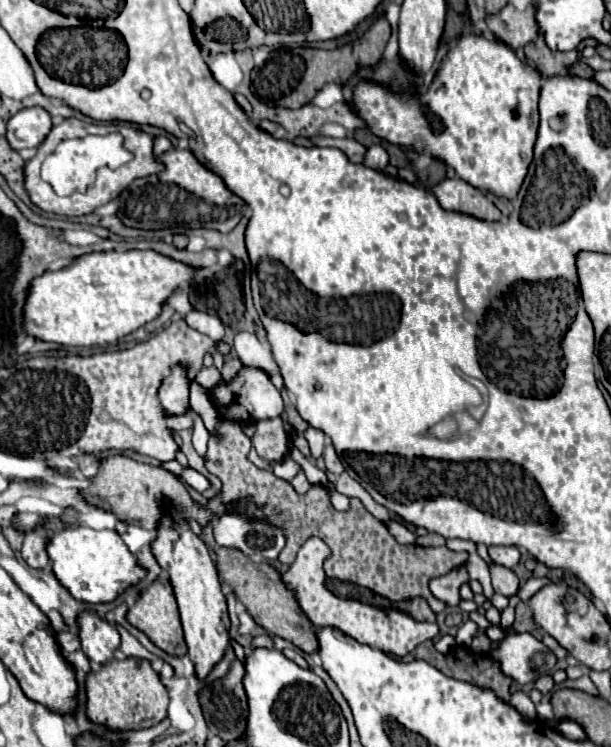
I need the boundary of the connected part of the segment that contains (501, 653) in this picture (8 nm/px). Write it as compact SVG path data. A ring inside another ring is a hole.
M508 634L498 648L488 652L490 658L500 662L500 670L518 684L532 684L536 678L550 674L556 656L532 634Z

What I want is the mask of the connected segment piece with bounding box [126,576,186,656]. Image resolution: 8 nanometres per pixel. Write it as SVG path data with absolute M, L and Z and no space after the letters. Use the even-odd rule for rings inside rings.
M166 576L156 578L142 594L140 598L134 602L134 606L128 608L126 612L126 620L136 626L140 632L144 632L160 650L164 650L166 654L172 656L184 656L186 654L186 642L184 642L184 632L182 632L182 624L180 624L180 616L178 616L178 606L176 606L176 598L170 586L170 580Z

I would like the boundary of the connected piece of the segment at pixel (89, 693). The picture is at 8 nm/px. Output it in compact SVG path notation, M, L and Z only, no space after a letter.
M142 658L108 660L98 672L88 672L86 676L86 716L90 722L110 730L150 728L166 718L168 702L168 690L162 686L150 662Z

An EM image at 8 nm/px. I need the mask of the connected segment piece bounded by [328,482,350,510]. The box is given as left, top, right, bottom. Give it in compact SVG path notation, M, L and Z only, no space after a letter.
M328 482L328 492L330 492L330 502L332 502L332 506L334 506L336 510L346 510L346 508L350 506L350 498L344 494L340 494L340 492L334 488L334 484L330 484L330 482Z

